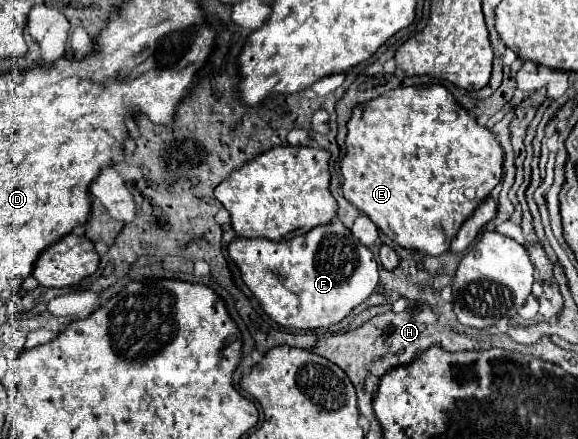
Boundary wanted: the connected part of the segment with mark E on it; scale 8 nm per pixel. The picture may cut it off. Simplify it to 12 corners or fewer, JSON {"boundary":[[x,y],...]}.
{"boundary":[[442,84],[352,110],[342,192],[438,256],[504,150]]}

